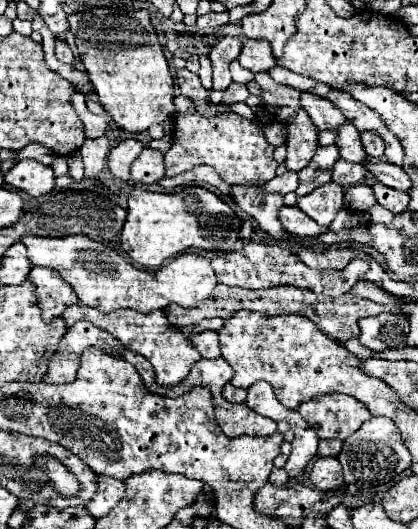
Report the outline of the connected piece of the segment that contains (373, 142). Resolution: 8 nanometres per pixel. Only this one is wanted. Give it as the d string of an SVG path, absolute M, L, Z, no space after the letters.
M364 130L360 132L360 138L362 138L362 144L366 148L366 154L370 158L380 158L384 154L384 140L378 132L372 132L372 130Z

